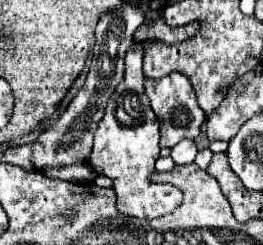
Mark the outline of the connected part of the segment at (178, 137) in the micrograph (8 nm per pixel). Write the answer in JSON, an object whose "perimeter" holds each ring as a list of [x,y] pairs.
{"perimeter":[[[170,73],[162,79],[146,77],[144,87],[146,87],[146,95],[152,103],[152,109],[160,121],[160,135],[162,135],[160,147],[174,147],[178,141],[182,141],[186,137],[196,139],[200,135],[200,127],[206,121],[206,115],[196,103],[196,95],[194,95],[190,81],[182,73]]]}

